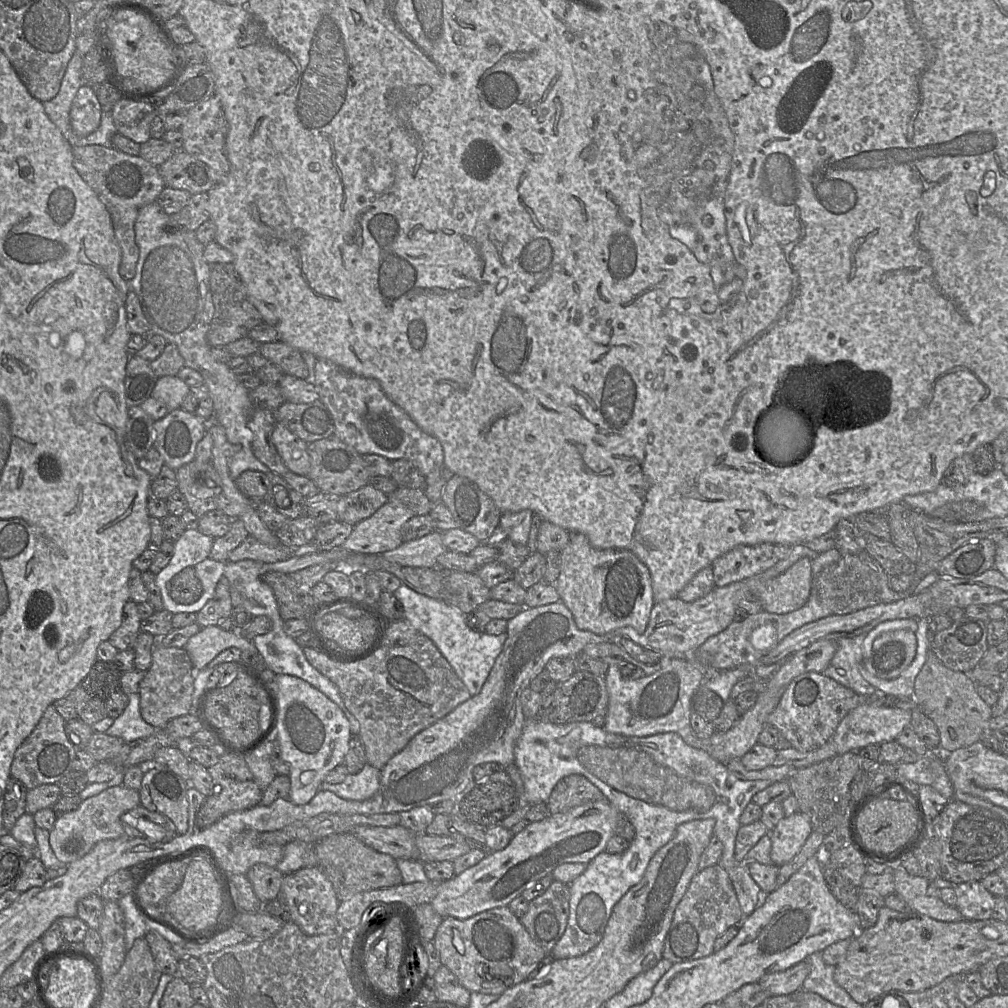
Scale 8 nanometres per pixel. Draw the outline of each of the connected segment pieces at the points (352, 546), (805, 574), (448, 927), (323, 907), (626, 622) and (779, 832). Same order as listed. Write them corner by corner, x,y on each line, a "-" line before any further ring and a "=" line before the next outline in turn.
387,502
373,515
354,525
343,543
346,550
363,554
382,554
403,543
401,529
415,513
400,503
=
805,557
763,586
758,595
763,611
786,614
801,608
810,596
811,585
811,559
=
508,906
493,908
461,920
443,918
435,937
434,946
442,965
446,966
459,983
470,992
501,995
508,988
527,980
529,973
548,954
531,938
526,928
=
303,867
284,875
279,899
287,907
291,920
304,934
313,936
339,930
336,913
340,901
333,884
319,867
=
571,532
570,541
561,552
561,568
556,588
560,601
571,611
577,627
581,630
604,635
618,628
631,626
639,633
646,631
654,606
652,578
648,567
629,550
596,549
585,534
=
800,811
783,817
770,831
770,857
778,867
790,862
801,850
812,833
809,818

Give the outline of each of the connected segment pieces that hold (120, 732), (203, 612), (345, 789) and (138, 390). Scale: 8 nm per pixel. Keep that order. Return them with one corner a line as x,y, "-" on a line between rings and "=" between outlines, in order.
139,693
130,694
128,697
128,706
105,732
110,736
121,738
125,743
149,737
157,731
154,726
147,723
141,716
=
223,575
217,583
214,596
197,613
195,622
201,627
217,625
222,619
231,616
232,610
229,581
=
366,763
360,772
349,774
339,784
323,782
320,790
331,791
343,799
364,801
371,798
378,791
380,786
380,771
369,763
=
140,356
129,357
125,368
125,400
128,408
140,406
151,396
157,381
150,362

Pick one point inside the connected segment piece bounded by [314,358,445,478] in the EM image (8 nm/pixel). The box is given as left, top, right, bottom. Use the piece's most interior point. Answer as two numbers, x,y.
365,418

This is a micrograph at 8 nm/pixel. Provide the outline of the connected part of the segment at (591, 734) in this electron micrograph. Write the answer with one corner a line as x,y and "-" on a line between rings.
540,716
525,722
515,744
514,756
514,763
524,783
526,799
531,806
546,803
553,788
562,778
579,774
594,784
607,801
635,828
635,837
626,851
620,854
610,854
605,851
599,853
587,864
586,870
570,884
567,927
551,951
555,960
581,956
599,944
615,904
632,886
641,881
651,858
674,837
677,827
691,820
708,818
715,820
713,835
723,844
723,852
718,864
729,874
745,917
751,915
768,894
763,892
751,877
747,861
737,862
734,853
743,810
756,793
772,782
736,778
723,763
712,758
706,751
688,745
676,732
645,737
623,736
609,733
603,727
597,727
589,722
553,724
541,719

